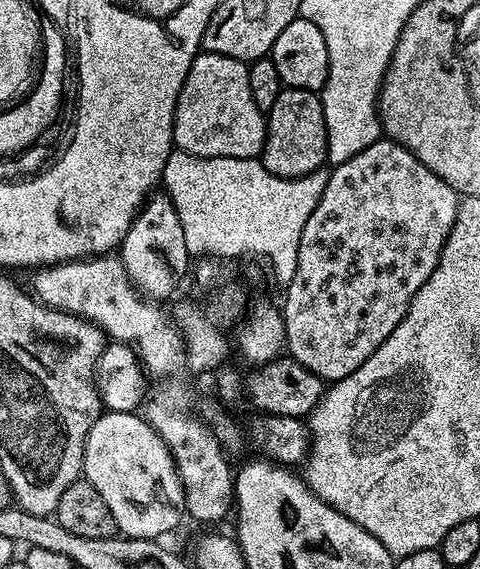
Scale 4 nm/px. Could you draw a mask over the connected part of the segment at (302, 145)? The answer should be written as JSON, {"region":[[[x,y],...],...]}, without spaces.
{"region":[[[282,87],[275,106],[267,110],[265,122],[265,148],[260,154],[264,168],[284,180],[294,180],[311,174],[327,164],[327,126],[323,118],[323,106],[316,92]]]}

